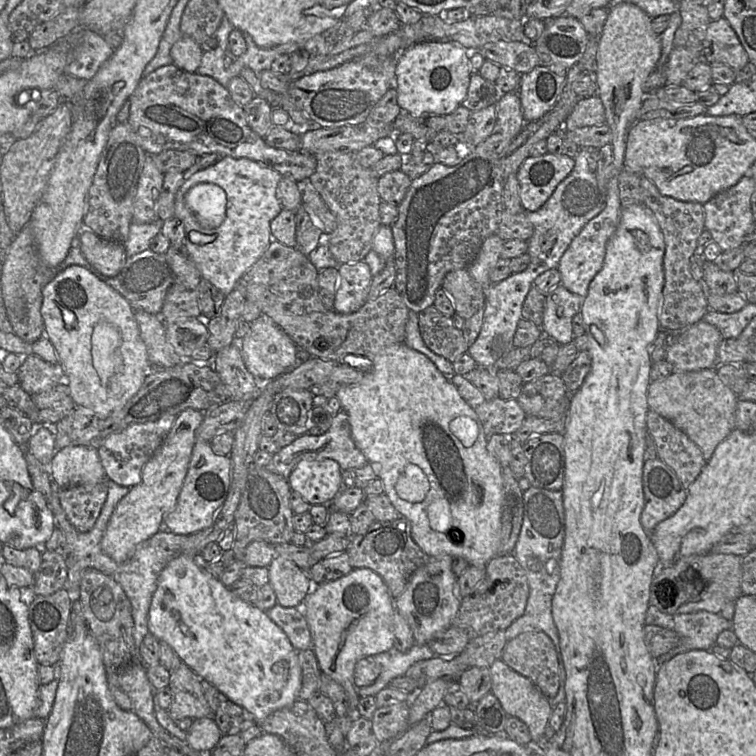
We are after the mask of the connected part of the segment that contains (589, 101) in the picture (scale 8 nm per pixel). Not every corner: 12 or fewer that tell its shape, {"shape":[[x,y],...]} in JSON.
{"shape":[[596,95],[580,99],[563,128],[600,126],[603,103]]}

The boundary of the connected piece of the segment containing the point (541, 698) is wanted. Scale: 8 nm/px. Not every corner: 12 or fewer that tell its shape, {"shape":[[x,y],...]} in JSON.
{"shape":[[502,658],[493,662],[491,692],[532,741],[553,707],[530,679]]}

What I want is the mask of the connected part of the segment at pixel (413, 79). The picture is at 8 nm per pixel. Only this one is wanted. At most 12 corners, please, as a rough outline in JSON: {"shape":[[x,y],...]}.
{"shape":[[426,40],[399,53],[397,103],[445,116],[465,99],[470,52]]}

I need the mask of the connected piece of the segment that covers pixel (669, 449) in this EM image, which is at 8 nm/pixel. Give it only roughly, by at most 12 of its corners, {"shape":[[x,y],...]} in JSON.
{"shape":[[650,409],[658,458],[687,490],[706,465],[702,451]]}

